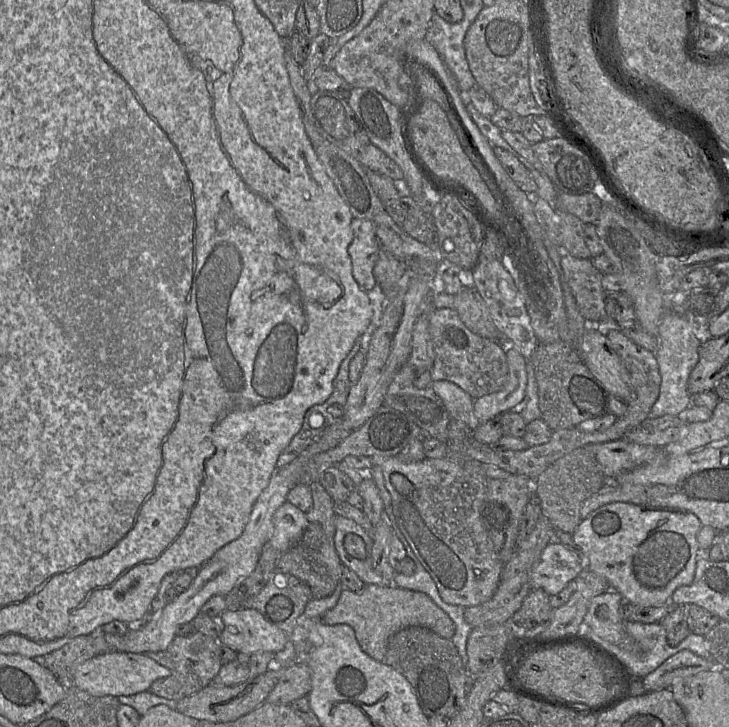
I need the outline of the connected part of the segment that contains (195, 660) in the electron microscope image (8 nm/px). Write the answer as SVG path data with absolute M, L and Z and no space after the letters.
M195 631L190 636L176 635L166 650L144 652L143 654L168 668L171 672L170 676L155 680L148 691L169 700L179 701L213 683L222 667L220 645L214 638Z

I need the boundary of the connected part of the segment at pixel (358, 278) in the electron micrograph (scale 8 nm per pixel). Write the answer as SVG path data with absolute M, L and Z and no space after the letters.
M353 217L351 227L354 237L348 254L352 261L352 275L358 285L369 292L377 285L373 269L380 254L380 242L370 220Z

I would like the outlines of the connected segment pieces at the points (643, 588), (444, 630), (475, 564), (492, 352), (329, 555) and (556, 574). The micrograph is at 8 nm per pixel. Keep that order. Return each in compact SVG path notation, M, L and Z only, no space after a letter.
M611 502L582 519L573 531L572 538L587 557L588 568L604 577L610 588L619 592L624 601L653 607L669 603L678 587L692 583L696 563L701 556L697 541L701 526L700 520L687 510L665 510L628 502Z
M367 584L356 592L343 589L335 607L328 610L321 621L327 625L350 625L363 651L380 662L385 660L390 637L402 628L423 626L446 639L451 639L456 630L449 615L427 594L395 585Z
M398 456L370 458L372 465L381 467L385 486L391 495L390 506L386 507L387 521L394 532L399 531L404 536L416 557L435 581L442 599L449 604L464 607L488 601L498 588L505 564L495 552L483 522L482 504L489 480L484 464L461 457L424 458L410 463L402 462Z
M432 309L428 330L435 354L431 369L432 382L453 382L473 399L498 392L505 386L508 366L505 347L501 341L483 338L471 332L455 309Z
M317 481L310 485L312 507L306 513L308 525L301 539L289 550L282 553L277 561L277 569L295 576L311 589L312 598L321 599L330 596L340 583L344 565L335 549L335 514L334 500Z
M549 543L530 574L530 586L542 588L548 595L556 595L582 571L575 554L562 543Z

